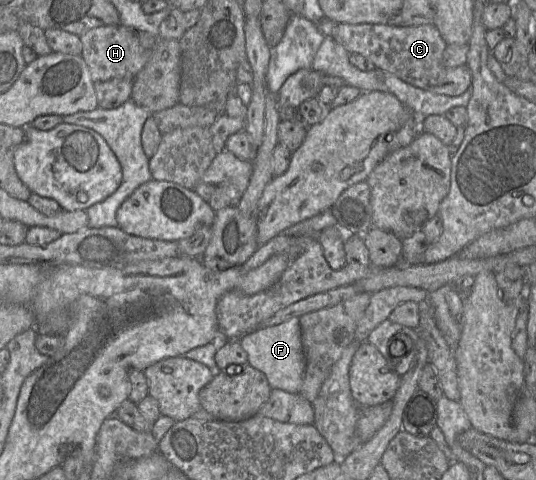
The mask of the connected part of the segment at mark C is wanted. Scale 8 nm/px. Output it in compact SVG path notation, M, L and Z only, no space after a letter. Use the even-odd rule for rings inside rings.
M336 23L330 37L350 54L367 57L376 68L392 73L414 87L436 94L459 96L471 86L472 74L467 64L454 68L444 66L443 53L447 43L433 24L401 27Z

